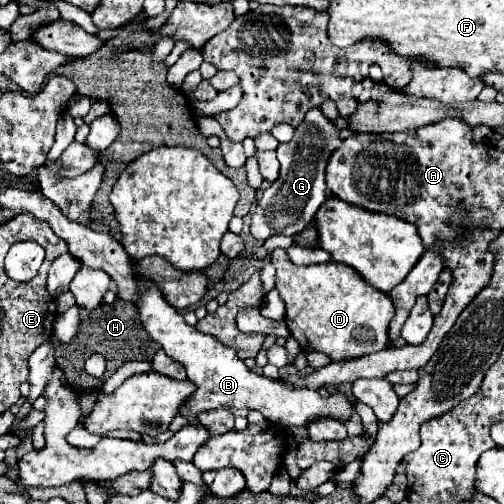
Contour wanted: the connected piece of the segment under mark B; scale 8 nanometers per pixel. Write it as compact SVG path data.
M137 277L137 285L143 293L139 299L139 315L145 331L151 335L155 343L163 347L163 351L177 363L181 363L187 371L187 379L197 385L197 391L193 397L183 405L181 415L189 417L191 423L197 423L197 413L207 409L255 409L259 411L267 421L279 423L279 425L295 425L295 427L307 427L315 419L335 419L335 421L347 421L351 419L355 411L355 401L349 401L343 393L335 391L329 397L321 397L319 391L307 389L307 387L295 387L285 379L269 379L265 375L257 375L247 369L247 365L237 357L237 353L231 347L225 347L219 339L205 335L197 331L195 327L187 325L183 321L183 315L173 309L161 291L151 283L145 285L143 279Z

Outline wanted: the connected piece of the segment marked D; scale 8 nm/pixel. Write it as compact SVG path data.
M275 249L271 263L277 269L275 289L287 307L285 323L305 353L323 351L333 361L343 361L389 347L387 329L395 317L393 301L367 285L351 267L335 261L299 267L287 259L285 249Z

